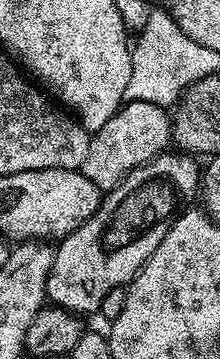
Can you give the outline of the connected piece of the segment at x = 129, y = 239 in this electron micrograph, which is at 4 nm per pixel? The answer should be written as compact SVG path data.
M167 150L129 172L111 192L105 193L96 214L57 245L46 287L49 303L75 314L97 313L110 291L126 288L148 258L152 258L156 246L164 242L179 214L199 199L200 164L197 162L193 155Z

